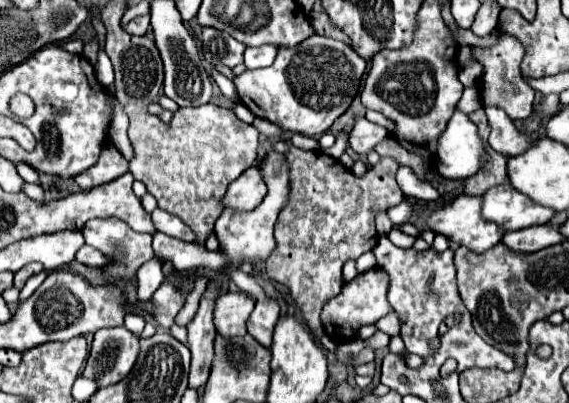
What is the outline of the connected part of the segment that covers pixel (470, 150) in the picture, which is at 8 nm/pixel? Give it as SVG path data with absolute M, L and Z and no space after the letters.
M456 110L438 140L436 170L442 178L464 180L482 168L486 144L468 114Z

